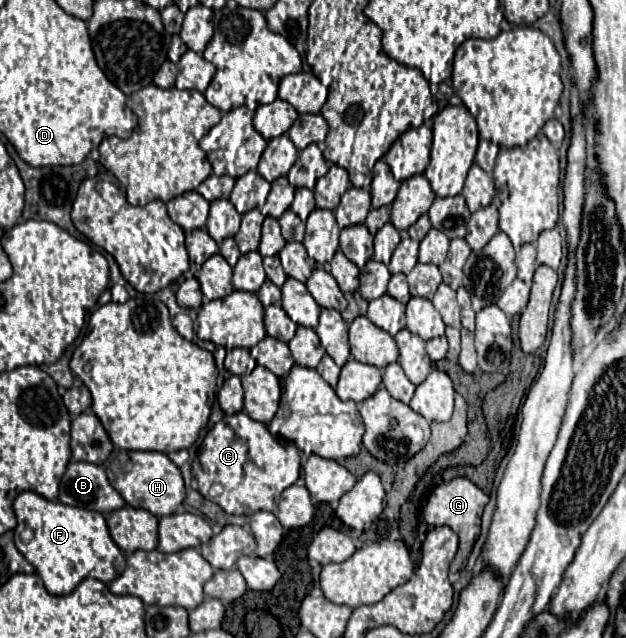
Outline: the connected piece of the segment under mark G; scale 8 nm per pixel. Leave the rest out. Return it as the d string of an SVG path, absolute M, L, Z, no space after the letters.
M455 478L449 484L436 486L427 500L427 506L423 508L423 520L429 526L449 526L453 532L457 532L459 556L455 556L455 562L453 562L455 568L461 568L473 550L473 544L481 532L481 514L487 502L489 502L489 496L481 488L477 488L471 480Z

